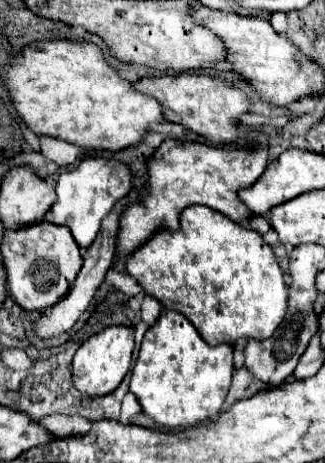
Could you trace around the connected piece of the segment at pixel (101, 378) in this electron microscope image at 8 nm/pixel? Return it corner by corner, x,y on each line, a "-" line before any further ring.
109,326
103,332
91,336
83,346
75,352
73,358
73,386
87,396
107,396
111,394
131,366
133,354
133,328
127,326

